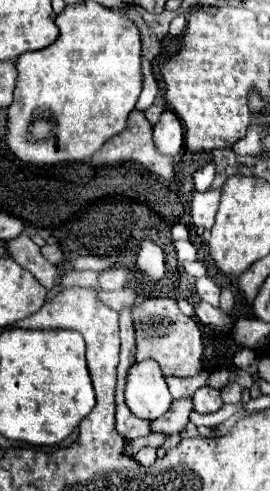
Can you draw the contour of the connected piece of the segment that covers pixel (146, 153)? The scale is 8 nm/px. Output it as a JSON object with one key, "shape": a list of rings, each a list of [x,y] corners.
{"shape":[[[132,110],[132,114],[128,116],[128,124],[126,128],[112,136],[94,156],[92,156],[92,164],[94,166],[110,166],[110,164],[118,164],[118,162],[140,162],[144,168],[148,168],[152,174],[158,174],[166,180],[174,180],[176,178],[176,160],[172,156],[164,156],[158,152],[158,148],[152,142],[152,126],[150,122],[144,118],[144,114],[140,110]]]}

